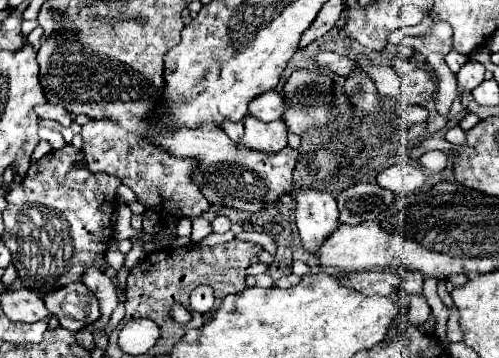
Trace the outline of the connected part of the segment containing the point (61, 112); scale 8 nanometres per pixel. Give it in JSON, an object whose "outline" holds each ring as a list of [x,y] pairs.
{"outline":[[[44,103],[44,105],[38,105],[34,111],[36,111],[36,115],[38,115],[40,119],[50,119],[50,121],[56,121],[56,123],[60,123],[62,127],[70,127],[70,123],[72,123],[70,113],[68,113],[64,107],[60,107],[60,105]]]}

